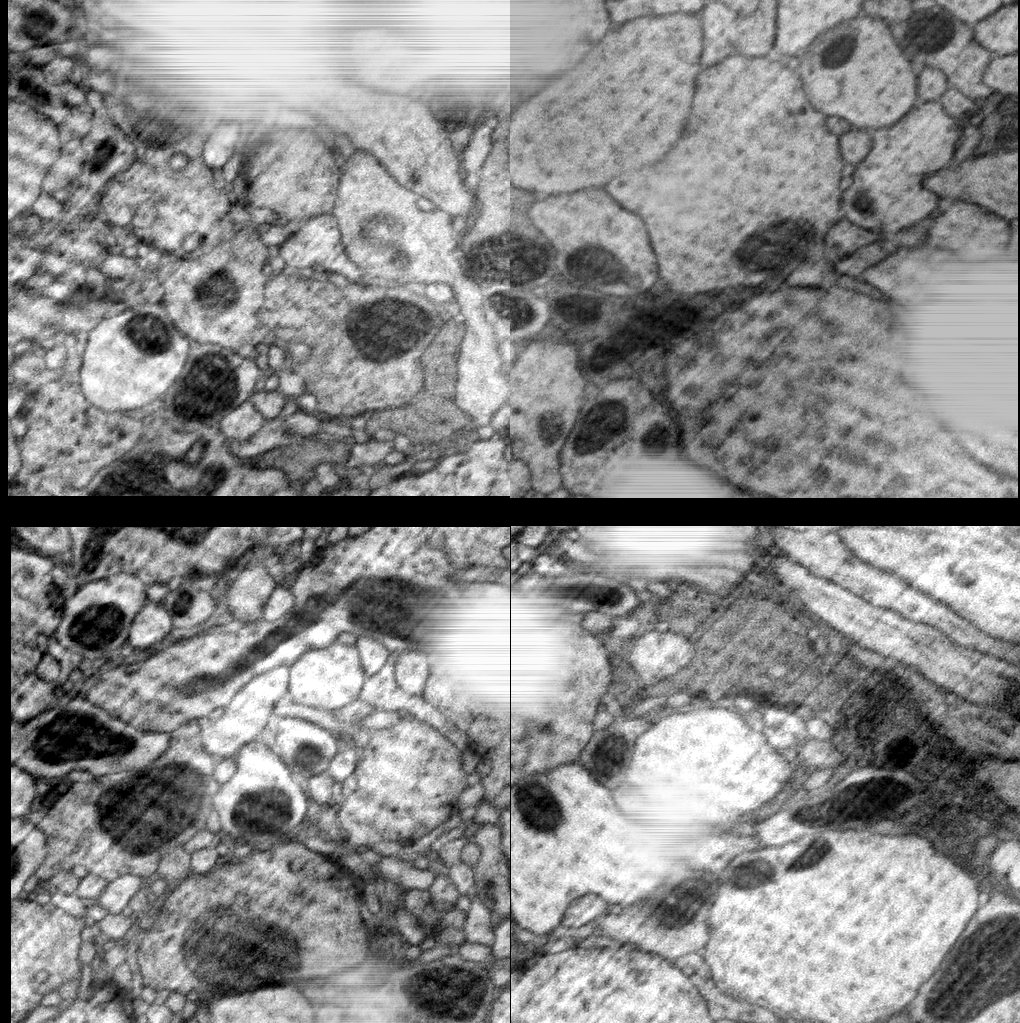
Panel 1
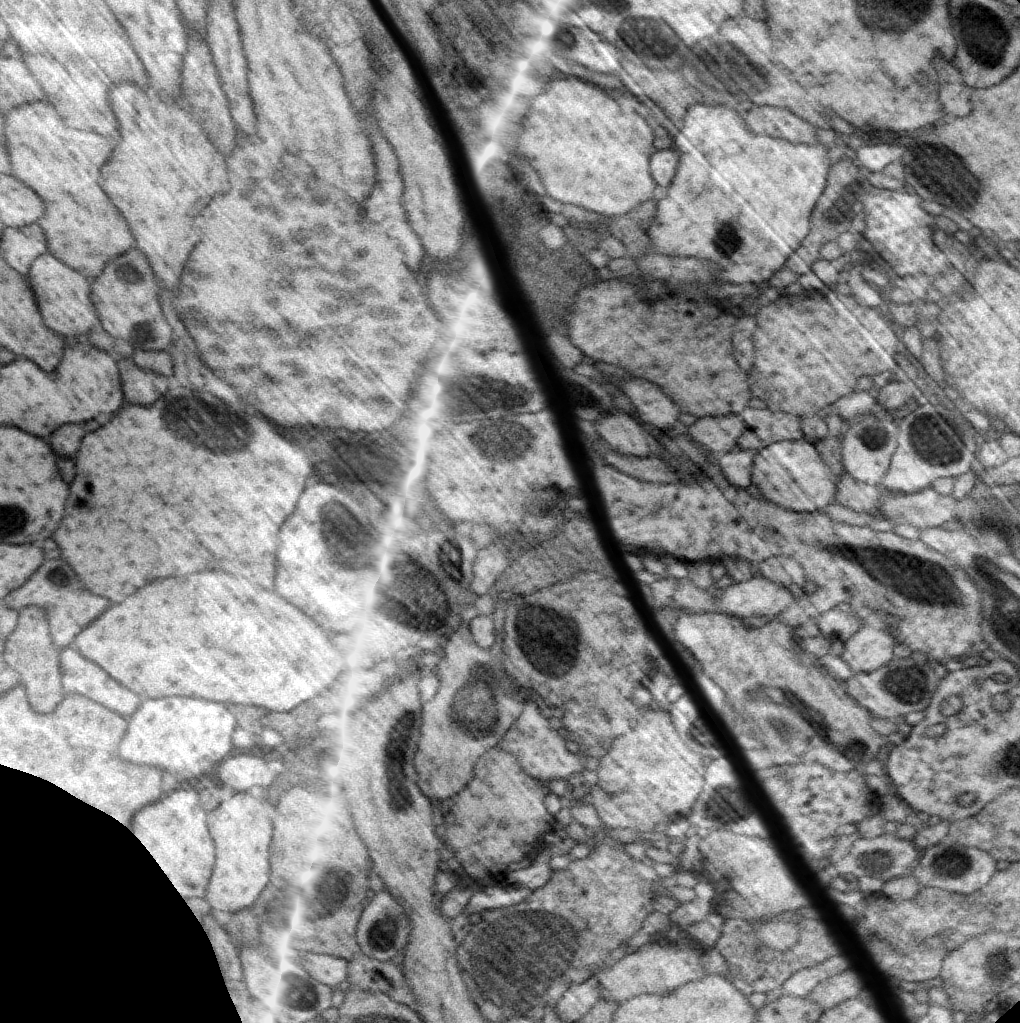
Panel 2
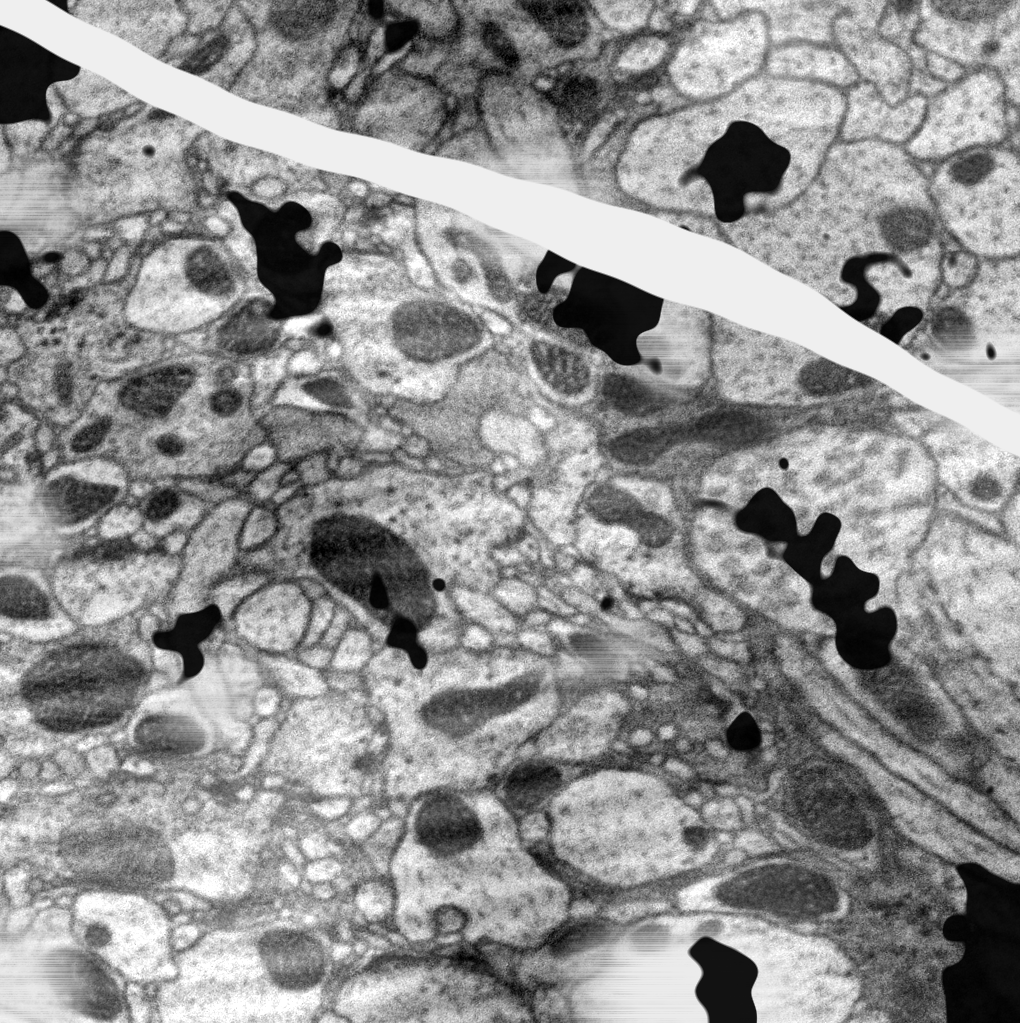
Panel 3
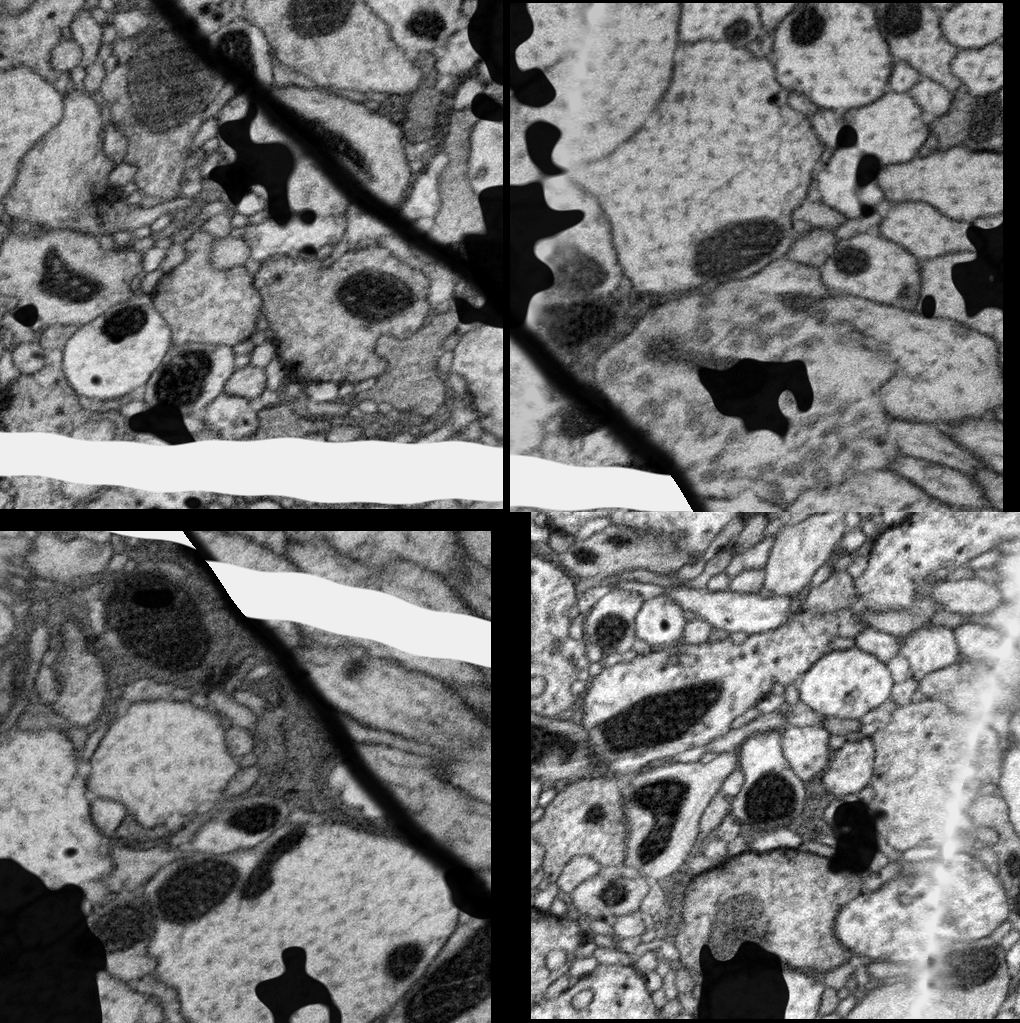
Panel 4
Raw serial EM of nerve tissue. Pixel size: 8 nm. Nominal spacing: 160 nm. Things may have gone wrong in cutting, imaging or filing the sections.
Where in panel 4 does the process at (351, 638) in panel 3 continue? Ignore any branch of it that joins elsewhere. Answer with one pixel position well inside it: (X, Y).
(928, 649)

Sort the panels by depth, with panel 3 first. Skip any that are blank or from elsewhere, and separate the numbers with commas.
3, 1, 2, 4

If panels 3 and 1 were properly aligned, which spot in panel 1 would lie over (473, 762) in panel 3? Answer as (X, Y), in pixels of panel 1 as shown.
(551, 753)

